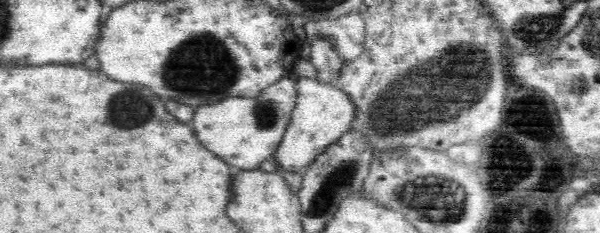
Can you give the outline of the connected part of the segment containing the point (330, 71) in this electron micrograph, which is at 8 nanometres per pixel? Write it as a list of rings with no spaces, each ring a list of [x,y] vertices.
[[[318,39],[312,41],[309,64],[313,65],[313,68],[317,71],[314,78],[318,83],[337,84],[344,63],[329,41]]]

